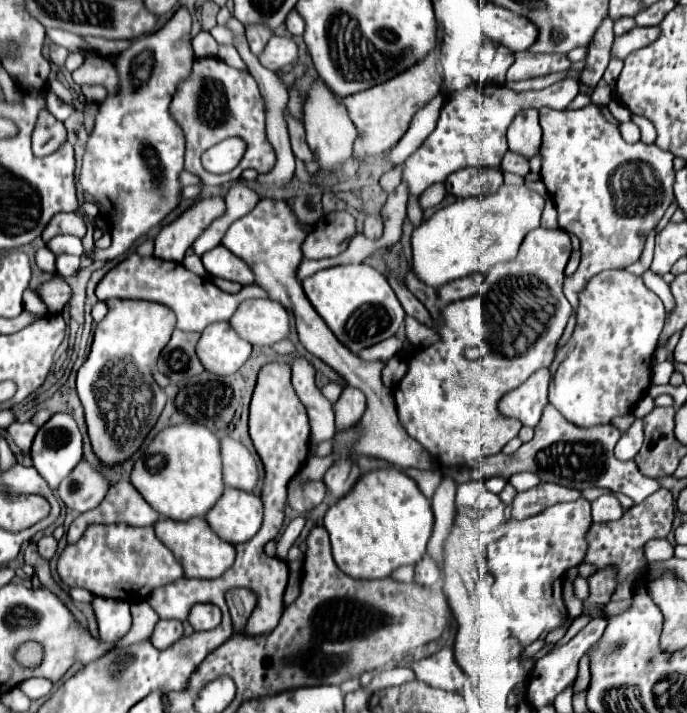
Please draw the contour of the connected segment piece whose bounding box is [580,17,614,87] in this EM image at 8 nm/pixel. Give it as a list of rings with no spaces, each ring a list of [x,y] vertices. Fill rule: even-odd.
[[[610,17],[602,23],[602,27],[598,27],[590,47],[588,47],[588,57],[586,57],[586,67],[582,71],[580,81],[588,87],[596,87],[598,81],[602,79],[602,75],[611,60],[612,43],[614,43],[614,23],[610,21]]]

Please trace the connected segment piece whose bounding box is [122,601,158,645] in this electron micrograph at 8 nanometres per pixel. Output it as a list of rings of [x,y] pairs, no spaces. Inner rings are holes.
[[[146,601],[131,604],[130,611],[132,615],[132,626],[128,635],[122,639],[122,645],[138,643],[138,641],[150,637],[154,625],[158,623],[158,615],[154,613],[154,609]]]

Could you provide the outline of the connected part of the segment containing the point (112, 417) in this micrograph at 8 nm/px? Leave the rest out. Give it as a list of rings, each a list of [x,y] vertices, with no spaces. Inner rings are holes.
[[[106,299],[108,313],[96,325],[88,359],[78,369],[76,389],[86,411],[94,453],[108,465],[128,459],[160,417],[166,395],[150,375],[150,367],[176,327],[174,311],[162,303],[138,299]]]

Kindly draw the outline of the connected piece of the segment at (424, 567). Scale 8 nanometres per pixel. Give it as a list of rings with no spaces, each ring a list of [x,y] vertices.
[[[426,553],[414,567],[414,581],[422,583],[422,585],[434,585],[436,581],[440,581],[442,571],[436,565],[436,561]]]

